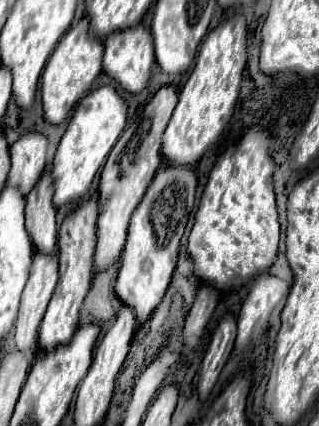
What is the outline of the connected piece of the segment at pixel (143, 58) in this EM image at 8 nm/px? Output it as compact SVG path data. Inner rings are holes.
M144 25L128 27L128 31L114 31L104 39L104 71L116 79L126 91L140 93L148 79L150 79L150 67L154 63L154 43L152 35Z

